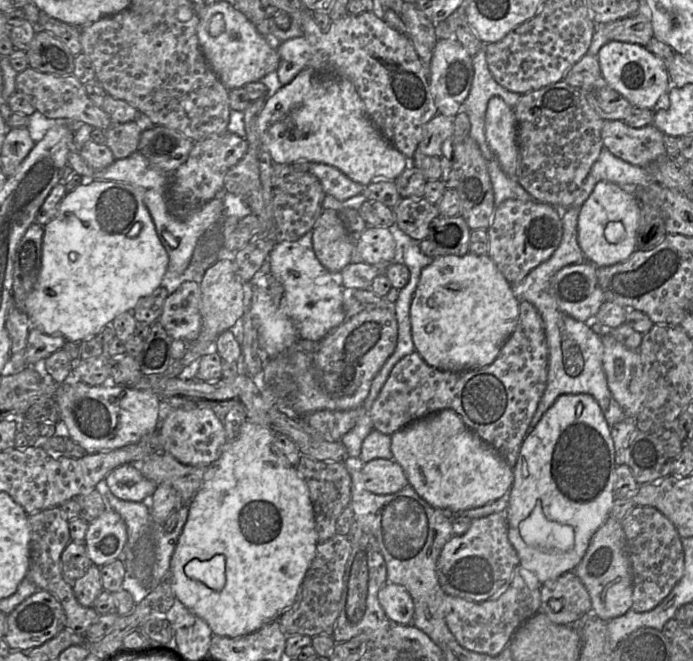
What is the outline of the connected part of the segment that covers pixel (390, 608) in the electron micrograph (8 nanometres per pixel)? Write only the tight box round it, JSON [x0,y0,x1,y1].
[378,582,414,625]

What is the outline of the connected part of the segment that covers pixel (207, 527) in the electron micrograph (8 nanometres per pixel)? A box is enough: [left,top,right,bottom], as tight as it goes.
[170,420,318,638]

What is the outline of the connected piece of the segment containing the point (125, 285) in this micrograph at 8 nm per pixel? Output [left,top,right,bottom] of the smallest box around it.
[25,180,169,342]

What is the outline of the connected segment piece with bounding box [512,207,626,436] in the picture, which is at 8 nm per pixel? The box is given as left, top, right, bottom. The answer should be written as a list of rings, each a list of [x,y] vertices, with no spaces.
[[[569,207],[562,211],[563,234],[558,248],[549,259],[534,268],[526,278],[512,284],[515,297],[528,301],[535,306],[544,322],[548,344],[547,385],[539,402],[538,408],[527,429],[527,436],[533,431],[543,414],[563,394],[588,394],[599,404],[602,413],[610,427],[626,419],[626,413],[612,396],[605,372],[603,370],[603,344],[601,336],[588,325],[562,312],[555,299],[550,294],[552,277],[562,268],[578,263],[584,263],[585,257],[578,244],[578,217],[581,208]]]

